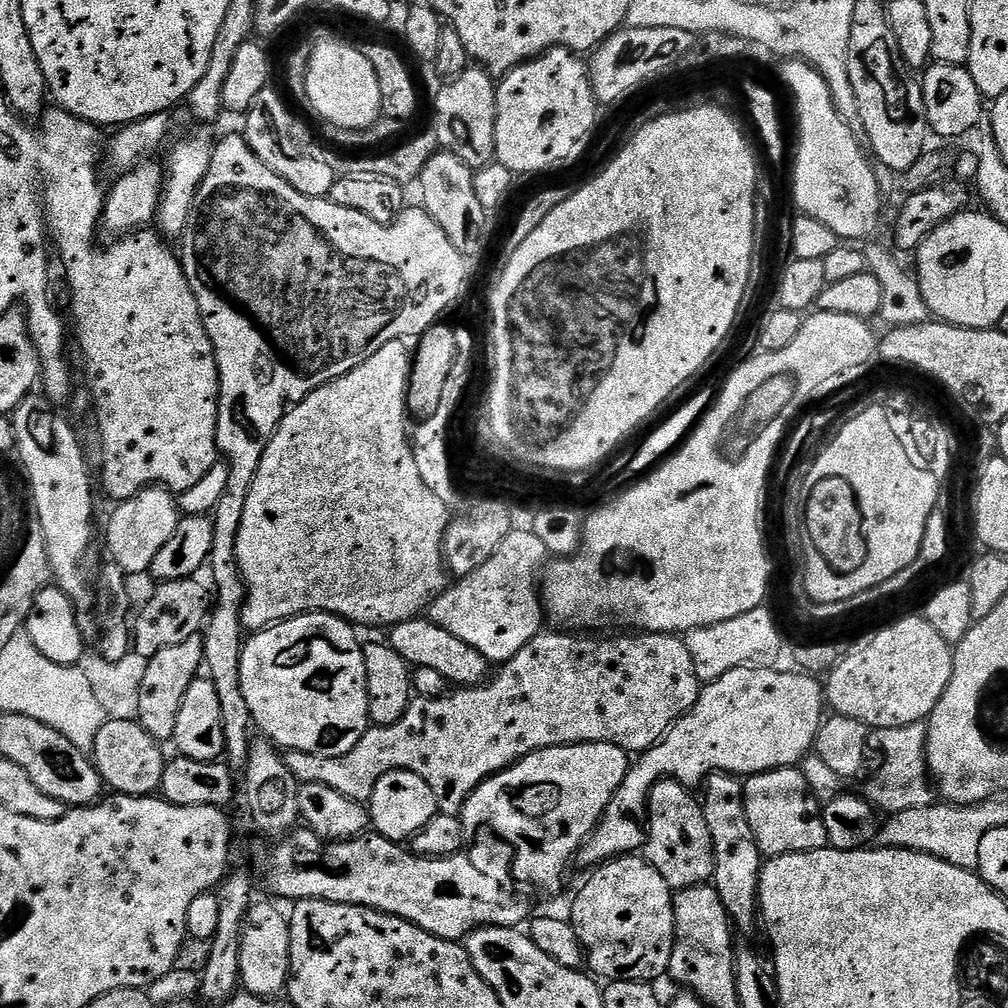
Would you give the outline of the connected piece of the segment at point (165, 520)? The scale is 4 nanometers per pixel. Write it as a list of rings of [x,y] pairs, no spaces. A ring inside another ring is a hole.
[[[163,486],[143,488],[137,496],[119,501],[112,517],[108,520],[108,552],[111,563],[119,566],[120,571],[129,577],[140,576],[151,569],[158,550],[166,546],[170,534],[180,525],[182,515],[178,500],[169,489]],[[132,575],[132,576],[131,576]]]

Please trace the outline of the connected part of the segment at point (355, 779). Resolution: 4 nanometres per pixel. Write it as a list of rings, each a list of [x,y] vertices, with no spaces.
[[[541,631],[539,636],[526,642],[526,646],[522,646],[522,650],[518,650],[518,654],[514,654],[514,658],[507,661],[497,671],[501,671],[497,676],[495,673],[483,684],[460,686],[443,696],[425,696],[413,699],[412,703],[408,705],[406,714],[402,714],[402,718],[398,718],[398,722],[369,727],[368,732],[362,734],[358,746],[354,746],[354,750],[350,750],[350,754],[342,754],[338,758],[322,758],[305,752],[288,752],[286,756],[288,769],[292,771],[292,775],[296,777],[297,781],[330,786],[330,790],[338,790],[338,794],[346,794],[346,798],[361,802],[369,800],[374,786],[378,786],[380,779],[388,772],[416,772],[418,778],[425,780],[430,786],[430,790],[434,790],[437,811],[443,816],[460,816],[463,813],[464,804],[468,800],[468,795],[482,781],[506,770],[512,764],[517,764],[531,752],[537,752],[543,748],[557,748],[563,744],[613,744],[621,748],[623,752],[643,754],[654,747],[659,740],[662,740],[669,728],[698,702],[702,685],[698,674],[694,674],[694,661],[690,658],[690,650],[684,645],[683,639],[679,635],[650,632],[647,634],[616,634],[613,635],[616,636],[613,640],[587,640],[584,637],[587,635],[584,634],[563,636],[560,632],[548,631]]]

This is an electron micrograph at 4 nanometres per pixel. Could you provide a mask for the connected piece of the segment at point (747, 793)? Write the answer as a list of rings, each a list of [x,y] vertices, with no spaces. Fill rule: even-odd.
[[[799,767],[776,768],[773,772],[757,772],[756,775],[747,777],[744,780],[744,801],[746,818],[750,818],[750,830],[754,830],[754,838],[760,847],[761,857],[785,856],[829,847],[821,797],[813,792]]]

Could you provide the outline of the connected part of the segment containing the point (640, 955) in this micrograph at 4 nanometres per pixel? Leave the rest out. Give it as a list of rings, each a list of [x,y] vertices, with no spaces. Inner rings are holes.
[[[640,854],[617,856],[597,867],[596,872],[580,888],[576,901],[572,904],[570,923],[578,934],[578,942],[584,948],[587,967],[597,977],[605,976],[605,981],[642,980],[656,982],[659,976],[668,976],[670,958],[676,941],[676,923],[674,922],[674,890],[654,870],[652,863]]]

